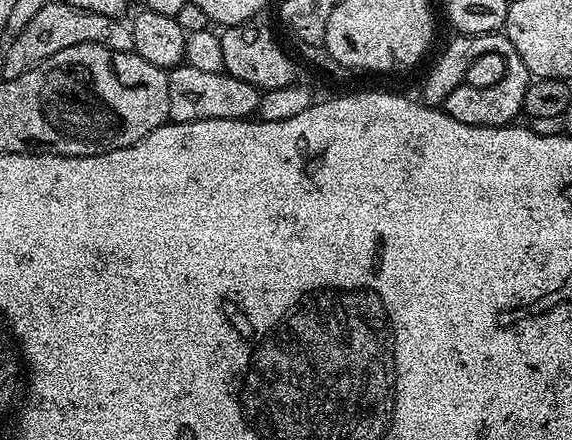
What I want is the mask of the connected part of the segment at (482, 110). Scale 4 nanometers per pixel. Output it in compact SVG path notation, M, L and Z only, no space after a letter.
M498 33L489 40L492 47L492 53L500 53L500 57L506 59L506 68L504 77L500 77L500 82L492 85L488 89L476 89L466 82L461 83L441 105L441 110L448 113L448 117L456 117L464 125L480 125L481 127L508 127L515 122L514 118L522 115L522 106L524 105L524 93L528 93L528 85L532 82L530 70L524 65L520 53L508 41L504 33Z

